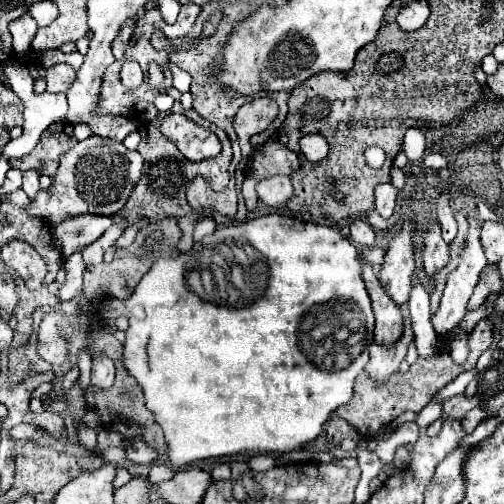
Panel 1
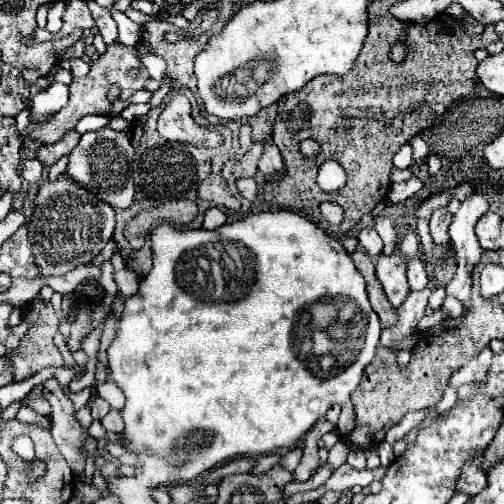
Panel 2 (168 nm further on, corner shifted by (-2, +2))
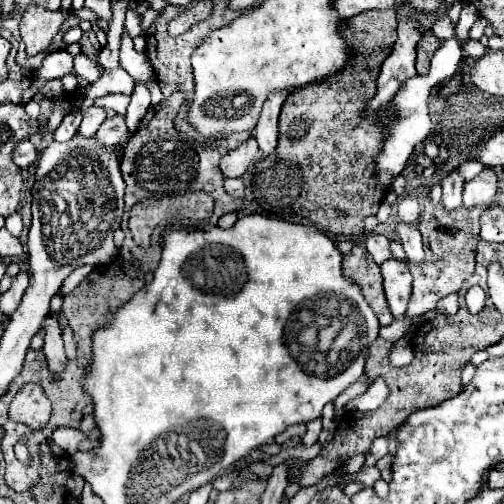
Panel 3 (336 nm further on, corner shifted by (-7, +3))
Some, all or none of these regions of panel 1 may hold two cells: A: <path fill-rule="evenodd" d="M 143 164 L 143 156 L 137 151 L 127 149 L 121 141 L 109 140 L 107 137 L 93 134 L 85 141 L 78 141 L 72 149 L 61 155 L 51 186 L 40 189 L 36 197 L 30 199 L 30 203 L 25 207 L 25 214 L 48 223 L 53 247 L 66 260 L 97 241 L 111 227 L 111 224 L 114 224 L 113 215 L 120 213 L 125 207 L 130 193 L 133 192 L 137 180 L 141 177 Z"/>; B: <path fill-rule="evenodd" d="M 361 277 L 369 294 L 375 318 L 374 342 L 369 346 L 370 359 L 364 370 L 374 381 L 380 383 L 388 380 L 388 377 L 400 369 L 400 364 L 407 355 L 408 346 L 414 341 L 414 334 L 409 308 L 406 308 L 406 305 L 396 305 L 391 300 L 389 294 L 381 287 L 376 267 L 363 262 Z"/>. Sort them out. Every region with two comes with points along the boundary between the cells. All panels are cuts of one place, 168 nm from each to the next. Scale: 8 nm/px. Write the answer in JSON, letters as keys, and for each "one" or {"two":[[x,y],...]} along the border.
{"A":{"two":[[111,218],[106,215],[82,212],[77,215],[68,215],[60,221],[49,225]]},"B":{"two":[[401,306],[400,312],[403,325],[400,336],[389,345],[374,342]]}}

